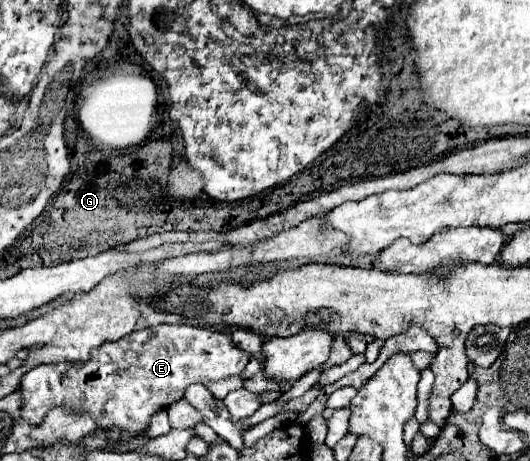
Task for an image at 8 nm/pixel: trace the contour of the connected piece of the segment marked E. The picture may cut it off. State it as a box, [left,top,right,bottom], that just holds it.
[19,324,251,438]

